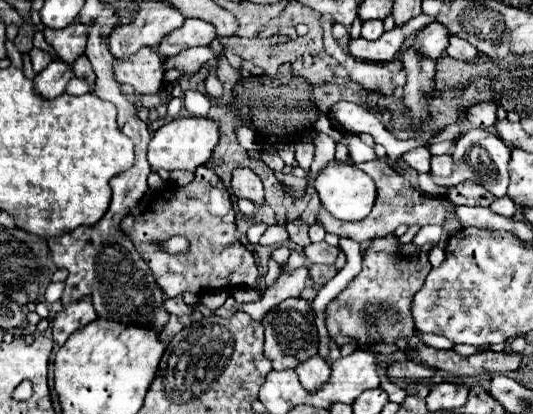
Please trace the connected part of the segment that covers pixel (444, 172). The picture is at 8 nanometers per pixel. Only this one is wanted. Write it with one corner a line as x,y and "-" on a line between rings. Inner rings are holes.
432,156
432,170
434,176
448,176
452,172
452,158
450,156

